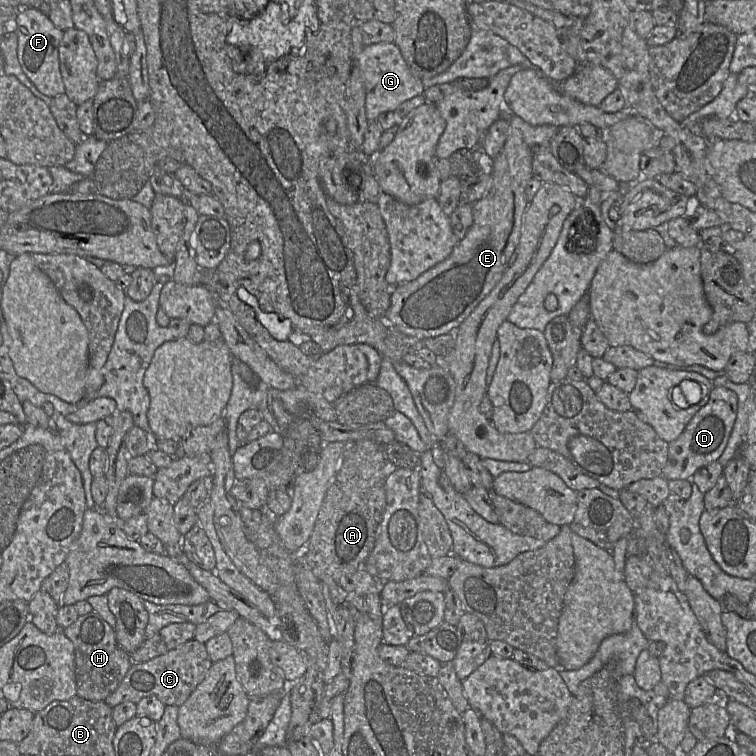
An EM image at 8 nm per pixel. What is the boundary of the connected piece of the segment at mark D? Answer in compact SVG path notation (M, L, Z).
M713 387L708 402L702 406L685 426L677 439L668 443L667 459L661 476L668 480L690 480L695 472L723 453L733 429L738 410L737 394L725 387Z

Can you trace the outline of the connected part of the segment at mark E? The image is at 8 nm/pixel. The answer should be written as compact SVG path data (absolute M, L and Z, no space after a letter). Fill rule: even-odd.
M509 114L508 121L509 131L502 150L490 161L490 164L486 164L490 172L489 188L480 200L472 204L473 223L465 237L458 241L446 260L422 273L415 280L394 286L391 291L390 306L383 320L405 335L424 340L446 333L455 333L461 323L497 285L516 258L522 216L528 206L525 187L533 178L533 148L548 146L560 128L553 125L533 126L512 114Z

